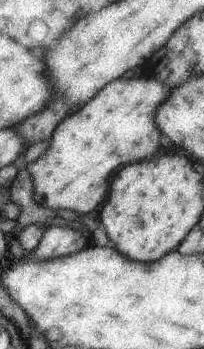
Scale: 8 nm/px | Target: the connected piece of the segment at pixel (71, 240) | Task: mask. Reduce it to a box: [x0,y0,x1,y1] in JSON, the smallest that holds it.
[30,224,86,260]

